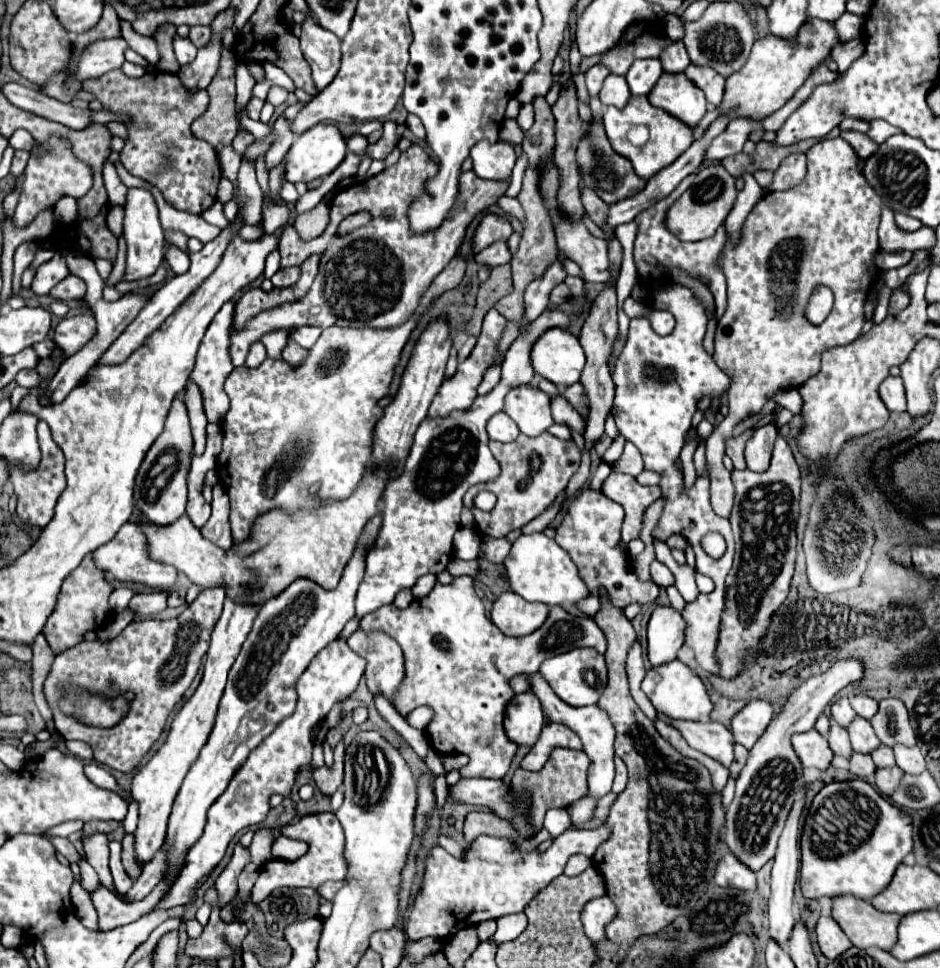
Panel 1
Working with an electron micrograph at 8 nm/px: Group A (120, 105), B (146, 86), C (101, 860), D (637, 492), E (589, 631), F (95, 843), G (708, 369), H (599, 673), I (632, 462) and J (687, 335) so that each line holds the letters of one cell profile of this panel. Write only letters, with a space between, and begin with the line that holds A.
A B
C F
D
E
G J
H
I

